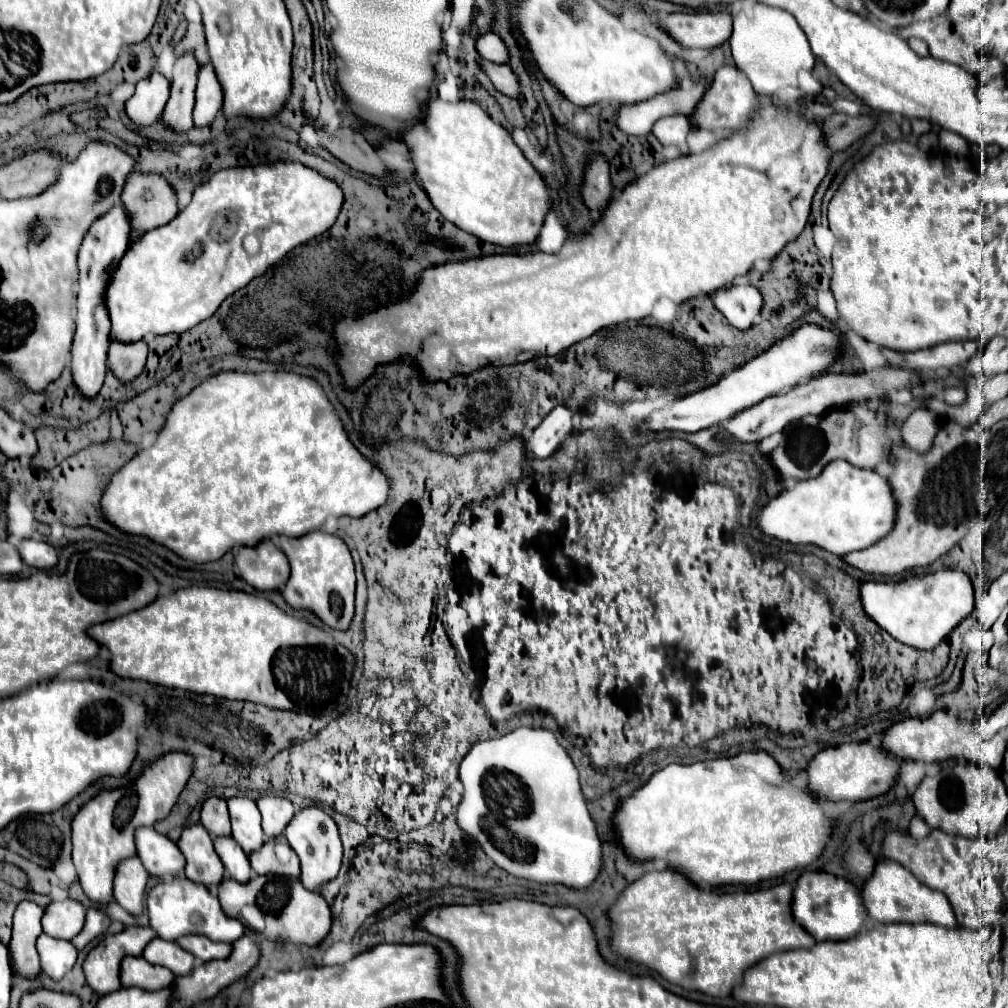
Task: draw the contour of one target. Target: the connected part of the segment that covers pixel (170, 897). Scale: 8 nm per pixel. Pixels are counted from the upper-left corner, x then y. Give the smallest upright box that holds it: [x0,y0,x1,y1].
[147,878,245,942]

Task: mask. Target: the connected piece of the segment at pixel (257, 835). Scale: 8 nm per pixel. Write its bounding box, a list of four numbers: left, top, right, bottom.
[229,798,265,856]

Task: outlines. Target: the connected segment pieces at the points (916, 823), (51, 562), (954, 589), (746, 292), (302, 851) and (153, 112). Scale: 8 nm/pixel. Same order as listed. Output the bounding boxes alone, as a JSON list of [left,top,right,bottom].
[[909,815,930,841],[17,540,57,568],[861,570,973,648],[711,284,761,330],[285,808,343,892],[125,72,169,126]]

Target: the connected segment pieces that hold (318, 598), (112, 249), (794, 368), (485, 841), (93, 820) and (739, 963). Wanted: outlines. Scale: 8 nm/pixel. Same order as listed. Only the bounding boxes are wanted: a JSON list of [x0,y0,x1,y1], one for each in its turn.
[[279,532,355,630],[73,204,129,396],[643,324,841,432],[457,728,603,888],[73,754,191,906],[609,868,817,996]]

